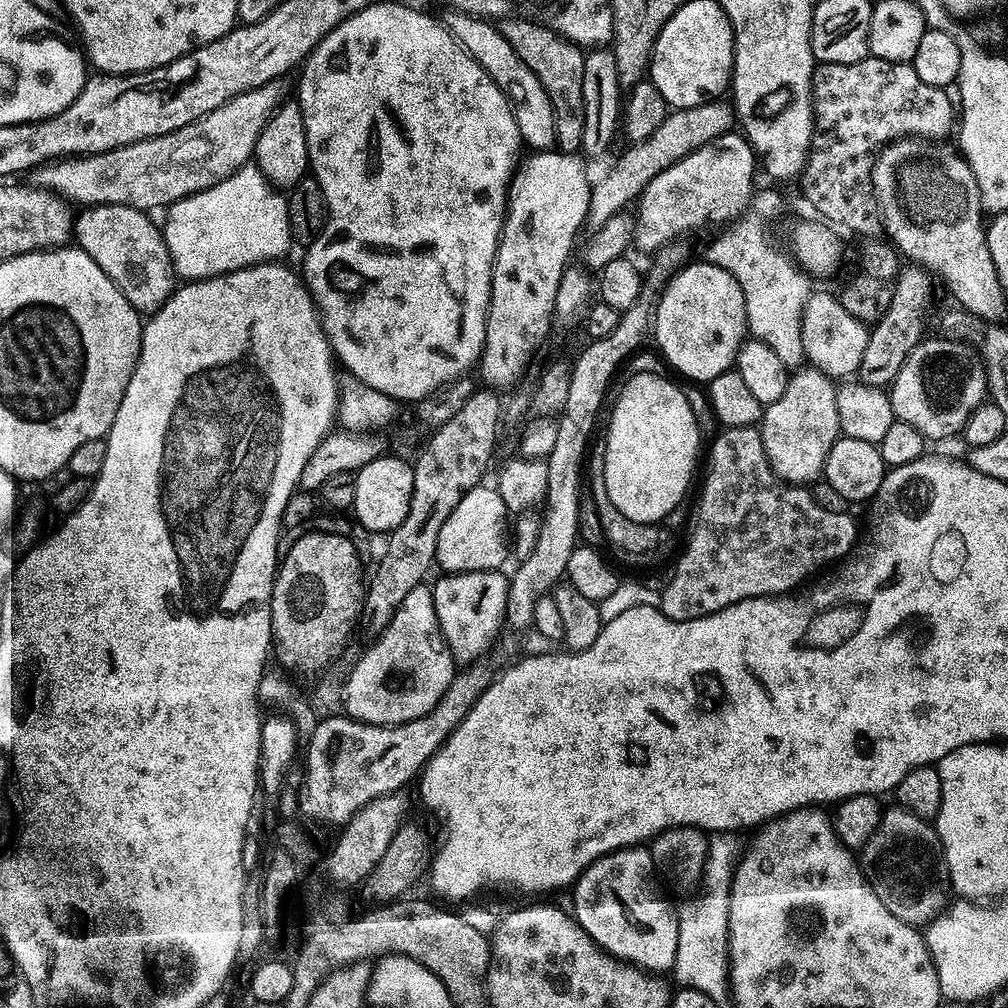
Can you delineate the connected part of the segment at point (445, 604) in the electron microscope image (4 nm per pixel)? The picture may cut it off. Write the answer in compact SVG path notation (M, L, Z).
M493 570L491 572L454 572L451 574L441 575L441 580L437 584L431 585L432 597L434 598L434 610L438 614L438 622L440 623L440 629L445 638L448 639L448 646L452 650L452 657L458 662L471 662L478 659L479 656L483 656L489 648L492 647L494 641L501 635L502 625L505 623L504 611L506 610L506 602L508 601L508 581L507 575L503 576L503 571Z

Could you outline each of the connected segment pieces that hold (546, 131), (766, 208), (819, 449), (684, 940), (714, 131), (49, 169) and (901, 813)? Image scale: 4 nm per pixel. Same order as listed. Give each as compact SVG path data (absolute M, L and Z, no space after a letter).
M445 7L443 11L438 16L440 23L472 55L474 62L478 62L478 66L482 66L482 70L490 74L498 90L502 90L502 94L508 99L514 122L518 122L521 141L527 147L529 144L529 149L532 150L551 149L556 142L554 108L550 106L550 96L546 94L542 82L538 82L538 74L534 74L534 70L530 70L530 66L526 66L526 62L522 62L522 58L514 54L514 46L506 42L493 21L479 20L476 16L462 14L454 8Z
M759 187L752 195L748 211L729 227L730 230L709 244L702 258L735 278L746 301L749 333L770 346L784 366L792 370L806 358L801 344L801 321L812 293L812 280L795 257L780 246L771 229L771 218L779 216L783 204L778 191Z
M804 366L789 375L786 390L782 390L782 398L763 409L758 425L760 437L768 464L781 481L804 486L823 473L830 446L834 446L834 442L842 435L837 391L833 377L816 367Z
M734 832L715 833L708 841L708 858L704 863L703 888L706 890L702 902L679 905L678 908L678 950L671 966L676 972L677 985L697 988L706 998L710 998L717 1006L724 1006L730 1000L730 959L728 956L728 894L737 865L746 852L745 837Z
M717 98L706 104L699 104L693 108L678 108L669 111L668 117L650 134L650 138L631 143L628 149L608 168L608 173L592 184L590 206L588 207L587 227L597 230L610 218L629 207L628 203L639 201L644 193L644 187L653 180L662 170L666 170L674 162L684 156L689 156L694 150L706 146L714 138L733 131L734 109L731 103Z
M273 82L258 86L246 94L238 94L222 106L218 106L218 110L210 110L210 114L206 114L170 134L146 138L133 144L122 144L112 152L93 152L91 156L57 158L38 168L31 169L31 183L37 188L56 193L65 201L77 200L77 205L80 206L121 204L145 210L167 209L168 205L173 204L174 201L181 200L194 192L201 192L225 180L232 172L243 168L253 159L256 143L266 122L282 103L280 86L279 83Z
M899 806L891 807L885 807L881 811L880 821L874 834L870 834L863 848L859 849L858 863L864 879L874 890L874 894L878 894L878 902L882 902L882 906L886 906L886 910L890 910L894 918L898 918L903 924L924 926L935 920L946 906L946 899L944 900L946 880L942 875L940 839L935 827L929 821L918 818Z

